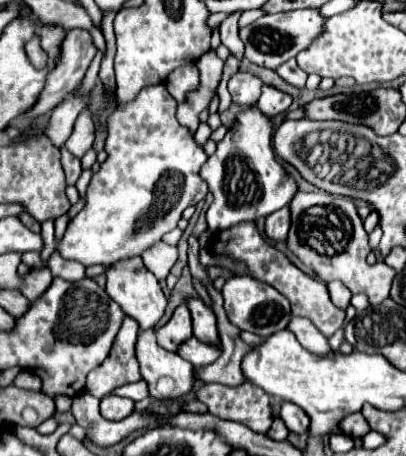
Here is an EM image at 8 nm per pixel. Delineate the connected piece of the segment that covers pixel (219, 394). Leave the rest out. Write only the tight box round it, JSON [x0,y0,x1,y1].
[195,381,273,433]

